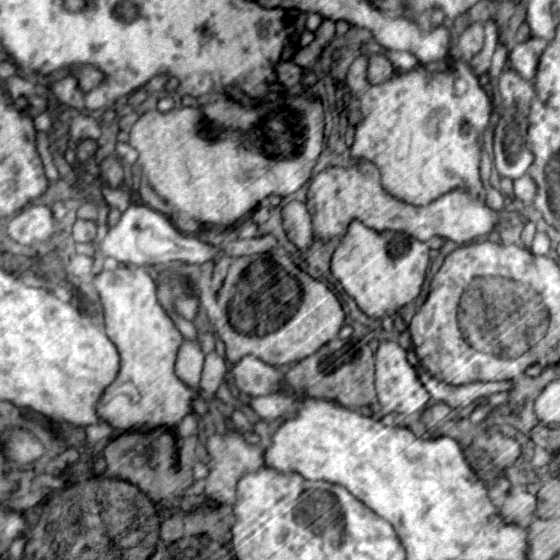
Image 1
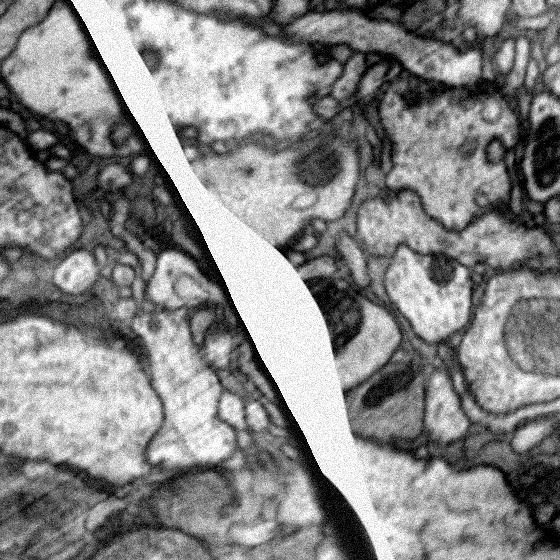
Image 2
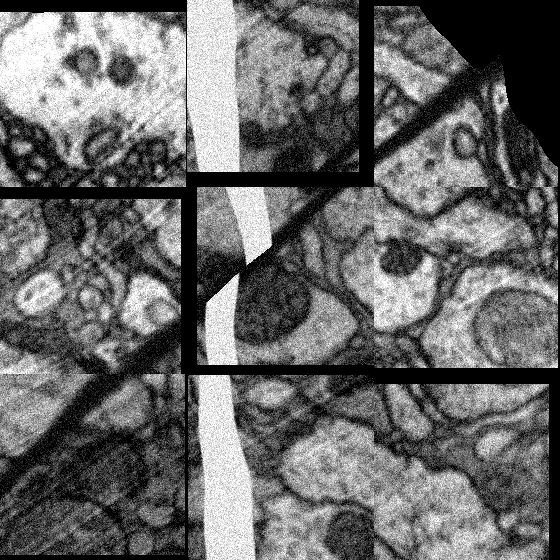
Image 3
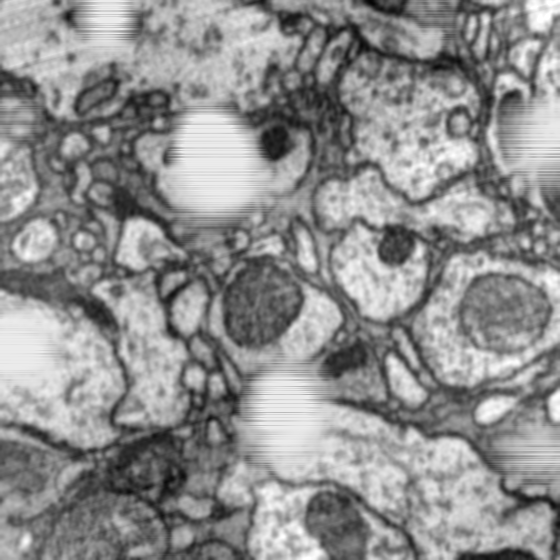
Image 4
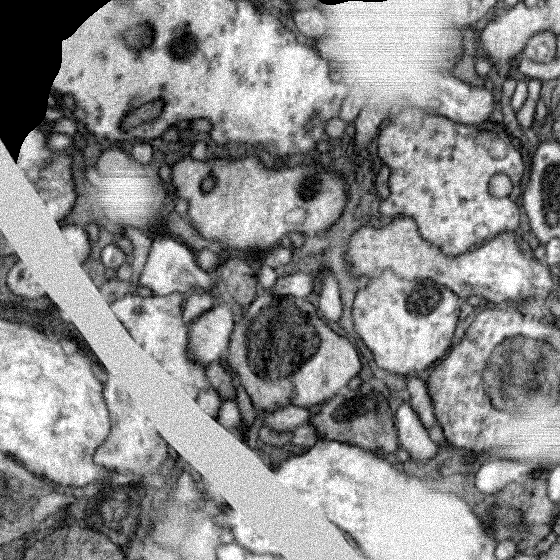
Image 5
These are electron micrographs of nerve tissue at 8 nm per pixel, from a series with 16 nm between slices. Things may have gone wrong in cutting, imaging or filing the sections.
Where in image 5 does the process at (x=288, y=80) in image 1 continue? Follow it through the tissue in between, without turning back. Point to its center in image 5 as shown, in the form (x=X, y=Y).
(x=336, y=128)

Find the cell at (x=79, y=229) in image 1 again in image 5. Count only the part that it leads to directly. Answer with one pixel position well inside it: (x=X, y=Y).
(x=112, y=257)

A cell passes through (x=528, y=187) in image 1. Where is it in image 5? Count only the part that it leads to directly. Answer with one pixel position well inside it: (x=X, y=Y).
(x=555, y=249)

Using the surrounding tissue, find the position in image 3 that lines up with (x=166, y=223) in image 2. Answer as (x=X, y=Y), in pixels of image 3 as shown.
(x=135, y=243)

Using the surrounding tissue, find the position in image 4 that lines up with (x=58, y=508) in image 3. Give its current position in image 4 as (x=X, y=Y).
(x=102, y=501)

